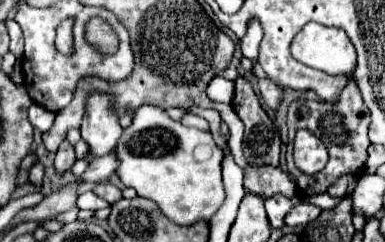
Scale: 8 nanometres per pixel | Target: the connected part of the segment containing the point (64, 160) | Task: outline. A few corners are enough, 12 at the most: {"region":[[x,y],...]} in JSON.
{"region":[[60,144],[54,168],[58,174],[70,172],[76,162],[74,146]]}

